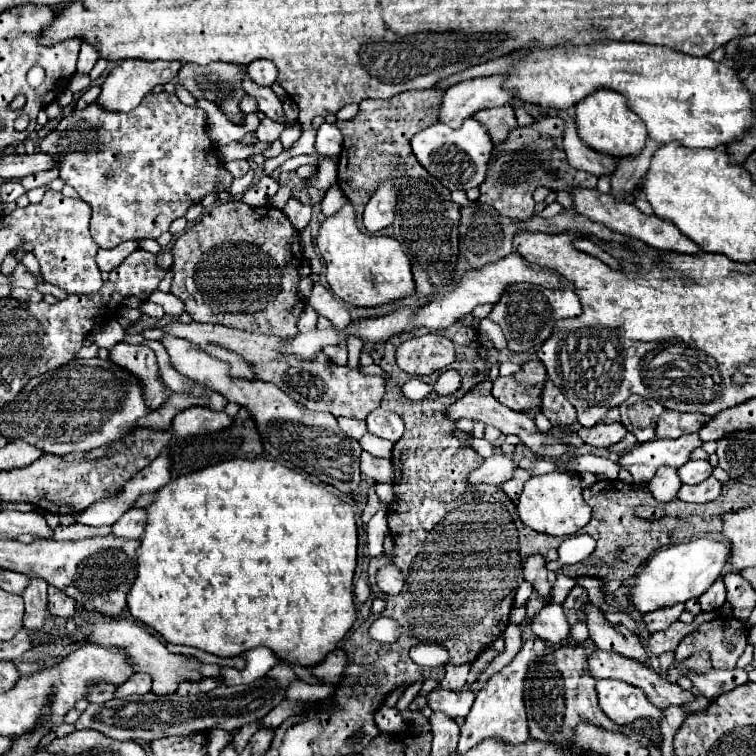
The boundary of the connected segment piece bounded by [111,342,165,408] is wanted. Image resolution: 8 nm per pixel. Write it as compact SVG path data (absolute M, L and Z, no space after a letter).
M119 342L117 346L111 348L111 360L123 366L125 370L131 370L135 376L139 376L143 386L147 386L147 402L151 402L151 406L159 408L163 404L165 388L157 378L159 368L155 354L149 346Z

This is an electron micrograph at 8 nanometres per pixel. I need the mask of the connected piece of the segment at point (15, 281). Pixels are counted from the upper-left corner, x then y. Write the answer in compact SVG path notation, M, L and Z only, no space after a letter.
M19 262L17 268L9 274L11 278L11 286L23 286L23 288L35 288L37 286L37 280L25 270L25 266Z

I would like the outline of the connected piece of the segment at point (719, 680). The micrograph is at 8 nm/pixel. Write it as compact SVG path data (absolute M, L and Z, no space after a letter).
M741 668L733 670L711 670L709 674L687 674L687 678L693 682L693 686L707 698L717 698L723 692L729 692L737 686L743 686L749 682L747 672Z

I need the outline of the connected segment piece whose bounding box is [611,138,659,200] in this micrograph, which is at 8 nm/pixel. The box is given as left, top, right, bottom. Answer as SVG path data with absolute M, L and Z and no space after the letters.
M647 138L647 144L645 148L641 150L641 154L637 156L627 156L627 158L621 158L619 164L617 164L617 170L611 178L611 196L617 198L617 200L623 200L623 192L631 192L635 190L635 186L639 184L641 176L647 172L647 166L649 166L649 160L651 160L651 154L659 148L659 144L651 138Z

